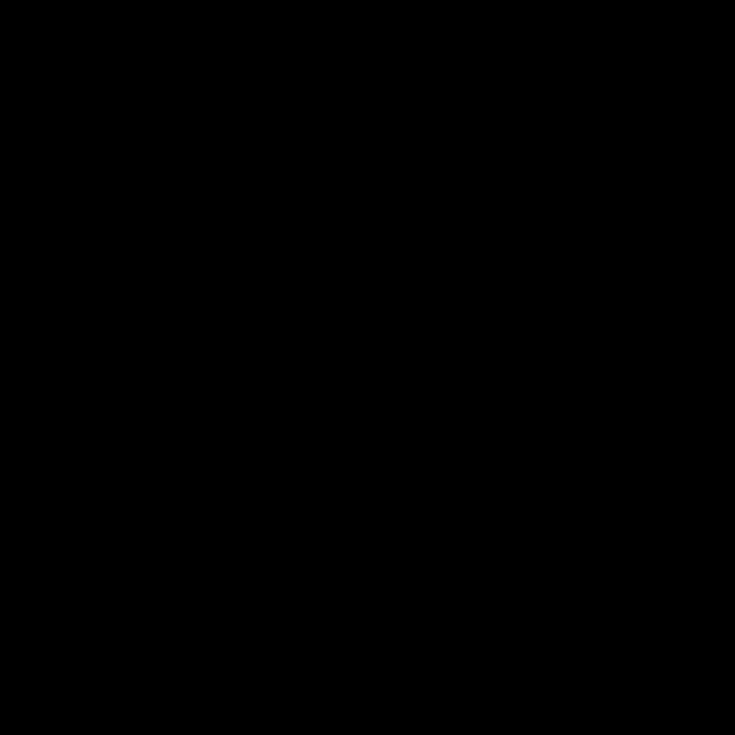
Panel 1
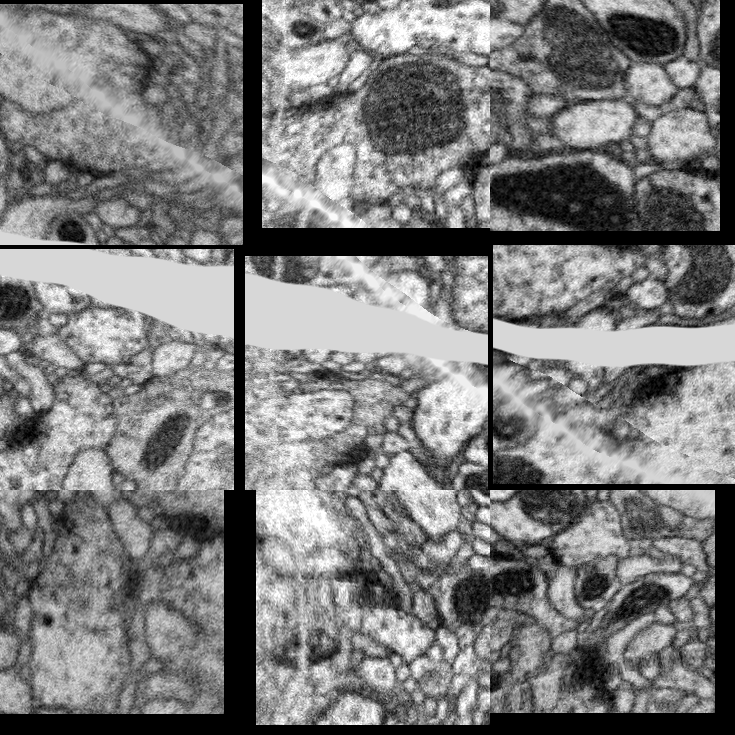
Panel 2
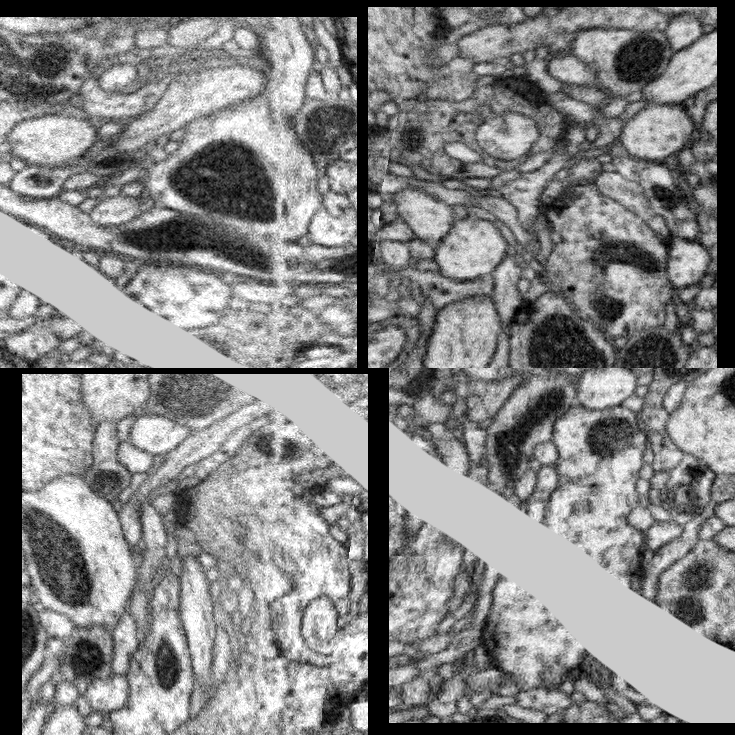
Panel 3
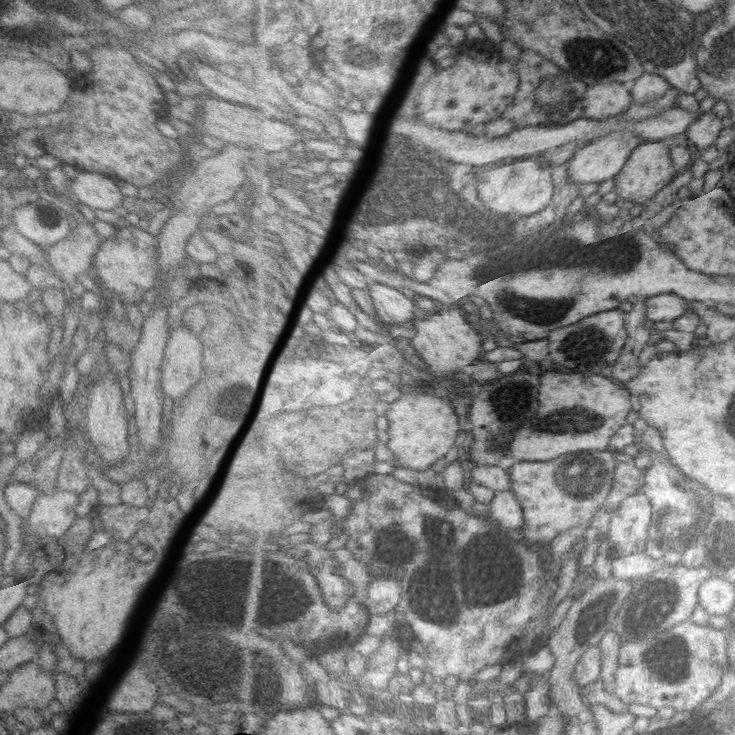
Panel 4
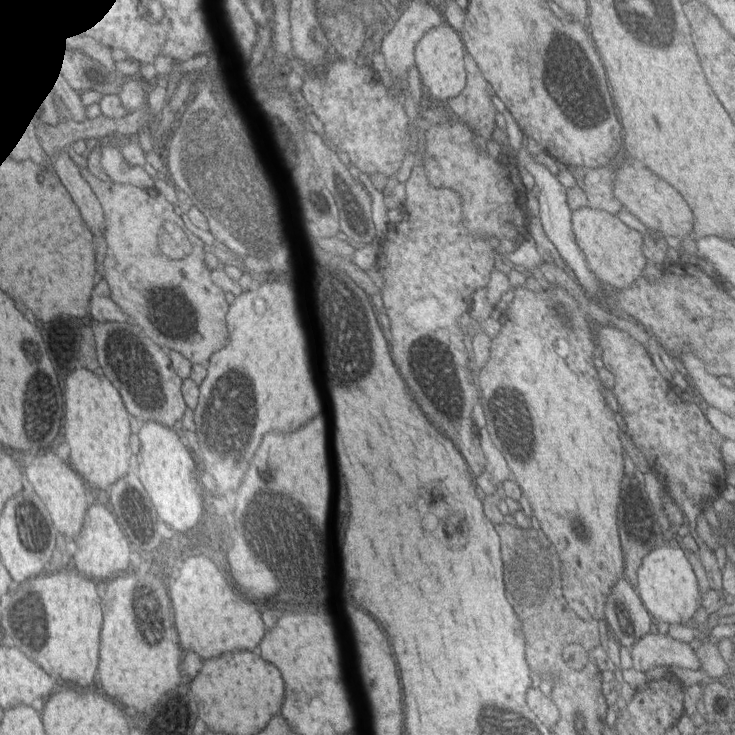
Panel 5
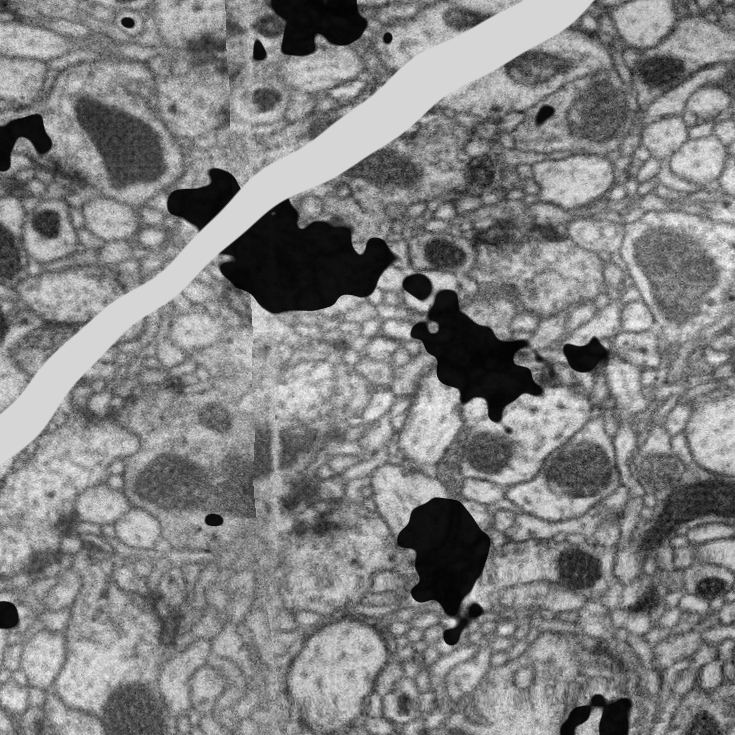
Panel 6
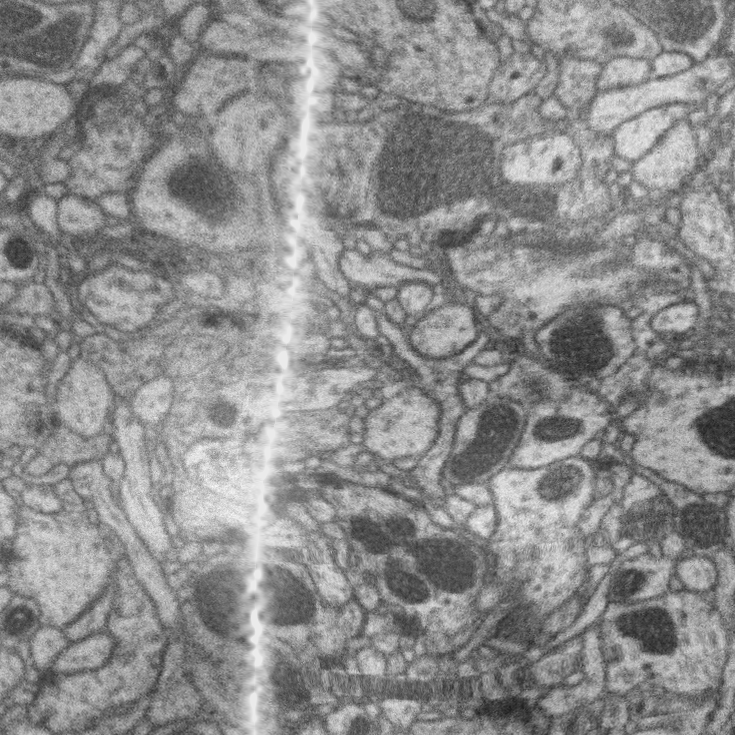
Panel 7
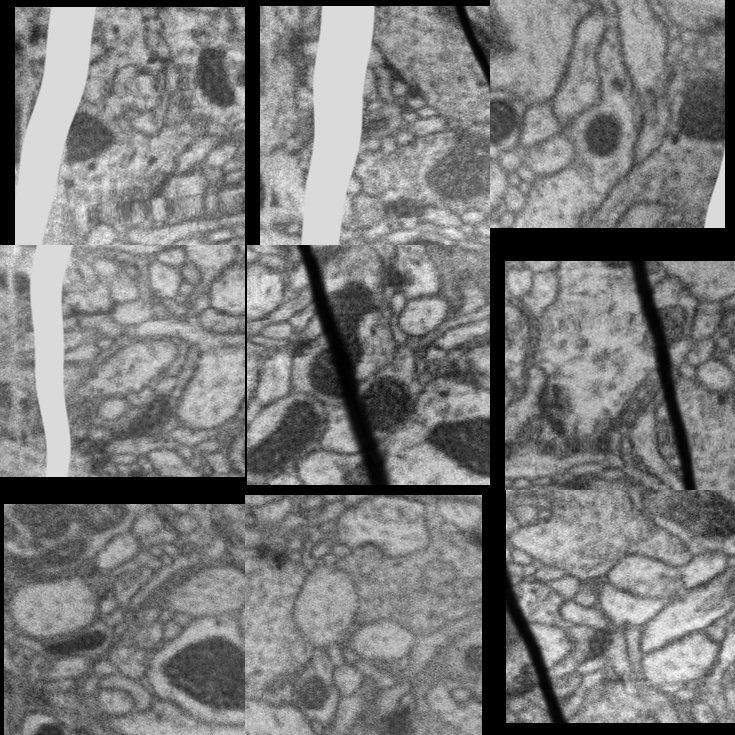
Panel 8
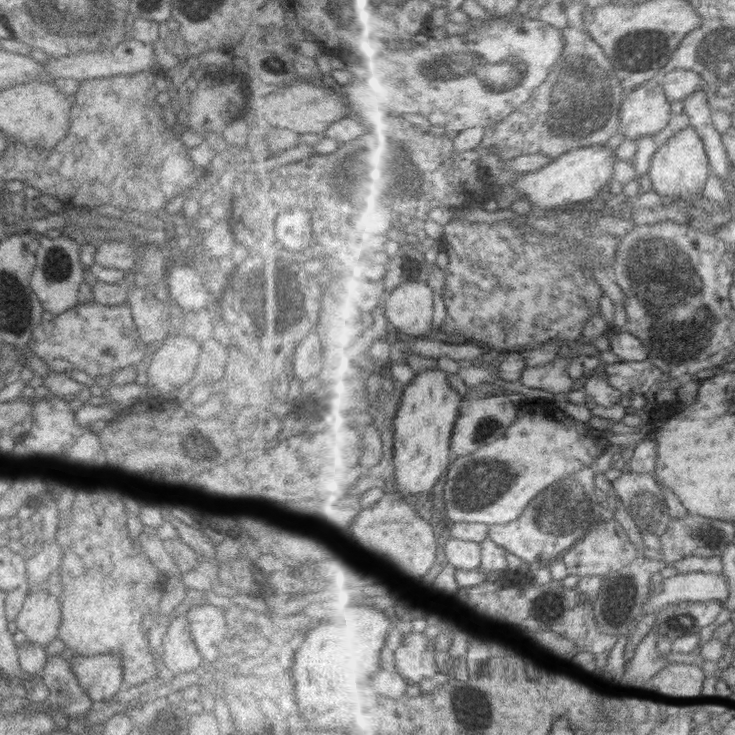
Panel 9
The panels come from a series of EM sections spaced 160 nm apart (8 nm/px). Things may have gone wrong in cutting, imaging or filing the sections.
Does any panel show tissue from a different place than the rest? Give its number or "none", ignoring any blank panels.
5

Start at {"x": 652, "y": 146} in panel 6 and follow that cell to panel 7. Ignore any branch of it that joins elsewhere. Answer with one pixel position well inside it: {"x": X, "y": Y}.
{"x": 615, "y": 73}

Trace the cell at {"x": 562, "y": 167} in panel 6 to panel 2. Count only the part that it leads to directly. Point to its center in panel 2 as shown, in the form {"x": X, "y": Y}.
{"x": 591, "y": 126}

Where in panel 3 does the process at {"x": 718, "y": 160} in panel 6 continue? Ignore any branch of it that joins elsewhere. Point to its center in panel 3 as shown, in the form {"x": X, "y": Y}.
{"x": 659, "y": 130}

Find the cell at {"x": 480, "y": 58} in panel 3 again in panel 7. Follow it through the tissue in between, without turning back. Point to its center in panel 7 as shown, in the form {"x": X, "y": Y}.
{"x": 572, "y": 12}

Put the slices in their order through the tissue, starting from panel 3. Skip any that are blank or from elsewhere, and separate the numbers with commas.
3, 8, 7, 4, 2, 9, 6

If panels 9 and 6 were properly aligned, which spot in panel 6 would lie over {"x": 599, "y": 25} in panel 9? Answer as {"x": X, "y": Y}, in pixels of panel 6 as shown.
{"x": 618, "y": 43}

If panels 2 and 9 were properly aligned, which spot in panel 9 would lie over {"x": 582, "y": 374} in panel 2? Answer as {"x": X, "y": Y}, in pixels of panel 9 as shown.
{"x": 590, "y": 385}

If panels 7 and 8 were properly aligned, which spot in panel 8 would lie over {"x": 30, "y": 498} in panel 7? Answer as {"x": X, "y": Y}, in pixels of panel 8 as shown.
{"x": 256, "y": 725}

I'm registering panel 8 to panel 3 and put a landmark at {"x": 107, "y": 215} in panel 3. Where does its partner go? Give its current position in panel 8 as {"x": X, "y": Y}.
{"x": 117, "y": 701}

